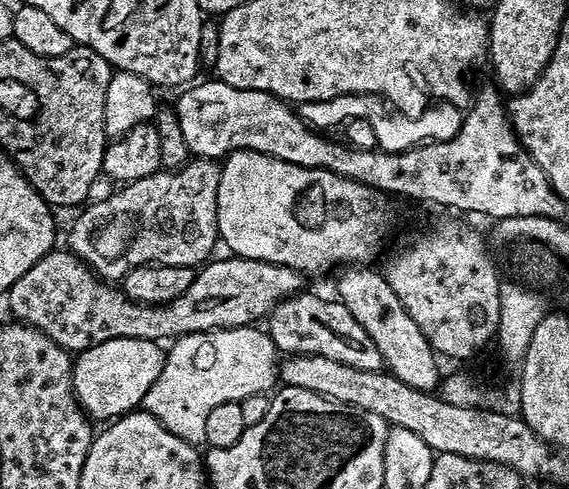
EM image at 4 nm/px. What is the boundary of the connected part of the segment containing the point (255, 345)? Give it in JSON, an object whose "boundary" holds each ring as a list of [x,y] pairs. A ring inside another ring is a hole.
{"boundary":[[[251,325],[179,335],[169,344],[166,365],[160,377],[156,377],[156,381],[152,381],[152,389],[144,393],[141,410],[160,420],[176,437],[195,445],[205,444],[204,423],[208,421],[208,413],[212,413],[216,405],[224,405],[224,401],[241,403],[261,391],[269,392],[279,382],[280,352],[270,340],[269,334],[260,328],[261,326]]]}

